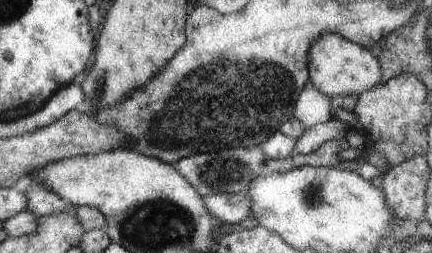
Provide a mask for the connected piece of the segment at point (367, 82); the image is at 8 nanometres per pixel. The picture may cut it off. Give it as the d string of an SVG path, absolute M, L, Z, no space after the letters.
M323 33L311 43L307 51L307 73L313 87L329 98L358 95L377 85L381 77L377 58L368 49L333 33Z

